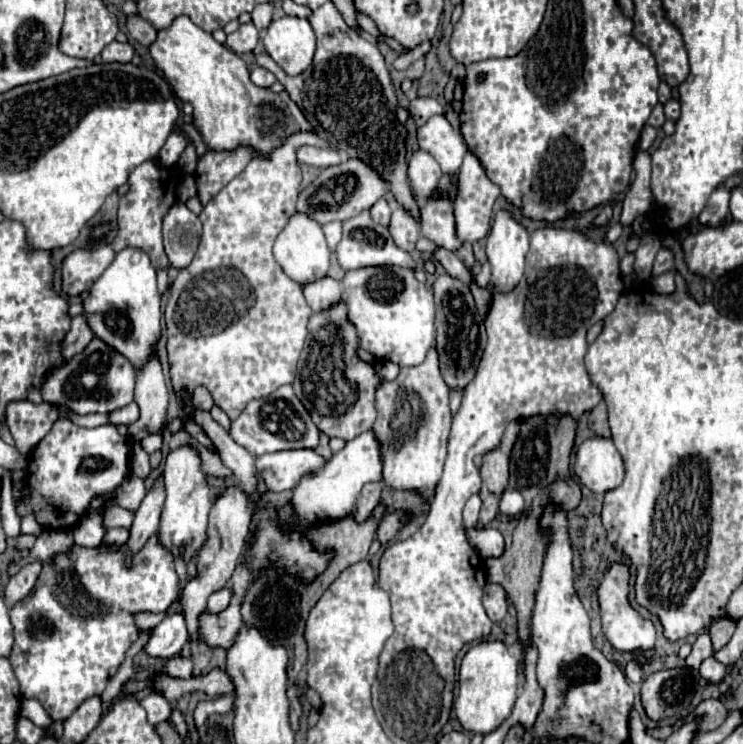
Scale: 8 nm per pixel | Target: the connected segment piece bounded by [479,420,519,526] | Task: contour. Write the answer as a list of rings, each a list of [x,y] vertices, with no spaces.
[[[517,420],[509,422],[505,428],[505,436],[501,438],[501,444],[483,456],[483,464],[479,468],[483,480],[479,490],[479,496],[483,500],[479,516],[481,526],[491,522],[499,512],[499,498],[509,480],[509,454],[517,438],[517,432],[519,432],[519,422]]]

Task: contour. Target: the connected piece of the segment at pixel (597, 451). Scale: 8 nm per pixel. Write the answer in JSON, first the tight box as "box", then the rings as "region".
{"box":[575,438,625,492],"region":[[[589,438],[577,448],[575,474],[593,492],[617,488],[625,478],[625,466],[611,438]]]}

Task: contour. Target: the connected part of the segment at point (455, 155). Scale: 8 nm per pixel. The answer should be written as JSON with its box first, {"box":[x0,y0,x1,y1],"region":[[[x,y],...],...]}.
{"box":[417,116,467,172],"region":[[[431,116],[417,130],[417,140],[419,148],[429,152],[439,162],[443,172],[459,172],[467,146],[461,132],[455,130],[445,116]]]}

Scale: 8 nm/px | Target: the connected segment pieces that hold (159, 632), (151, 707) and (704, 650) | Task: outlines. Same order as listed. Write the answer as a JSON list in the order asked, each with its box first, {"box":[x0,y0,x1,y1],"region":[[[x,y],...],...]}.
[{"box":[145,612,189,660],"region":[[[181,612],[171,614],[171,616],[165,616],[155,628],[151,628],[149,640],[145,644],[145,652],[151,658],[169,660],[181,652],[187,640],[189,640],[189,632],[187,632],[183,614]]]},{"box":[141,694,171,726],"region":[[[149,694],[141,700],[141,706],[147,710],[147,721],[156,726],[159,722],[169,720],[171,714],[171,704],[159,696],[159,694]]]},{"box":[685,634,713,668],"region":[[[699,634],[697,640],[695,640],[695,644],[693,644],[691,654],[685,658],[685,664],[687,664],[689,668],[699,668],[699,664],[701,664],[705,658],[709,658],[709,656],[713,656],[713,648],[711,648],[709,634]]]}]

